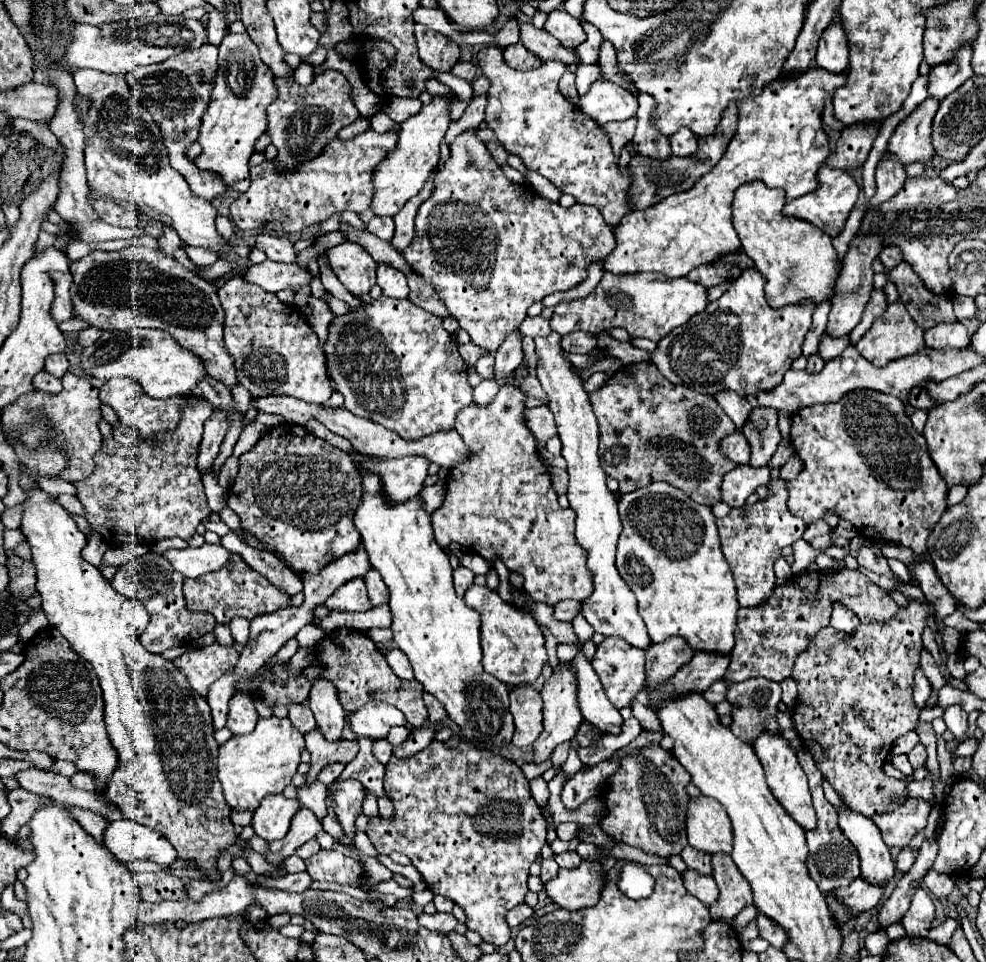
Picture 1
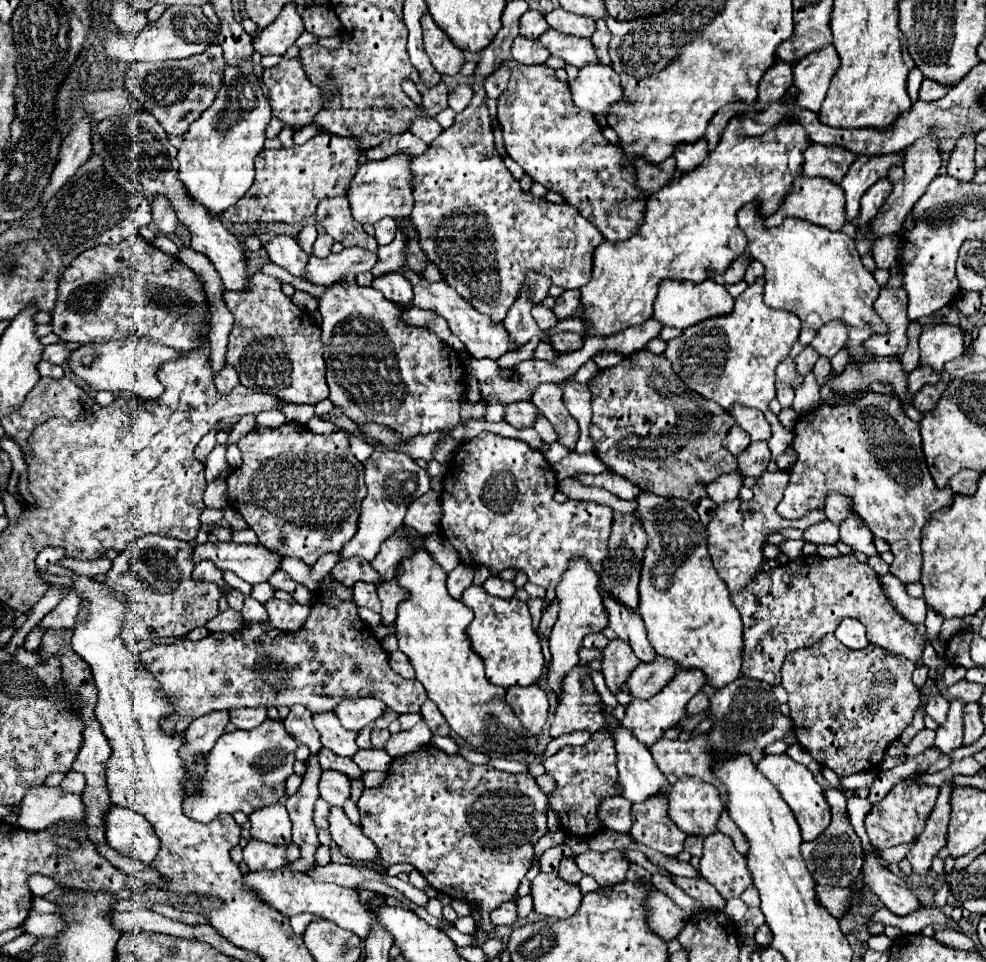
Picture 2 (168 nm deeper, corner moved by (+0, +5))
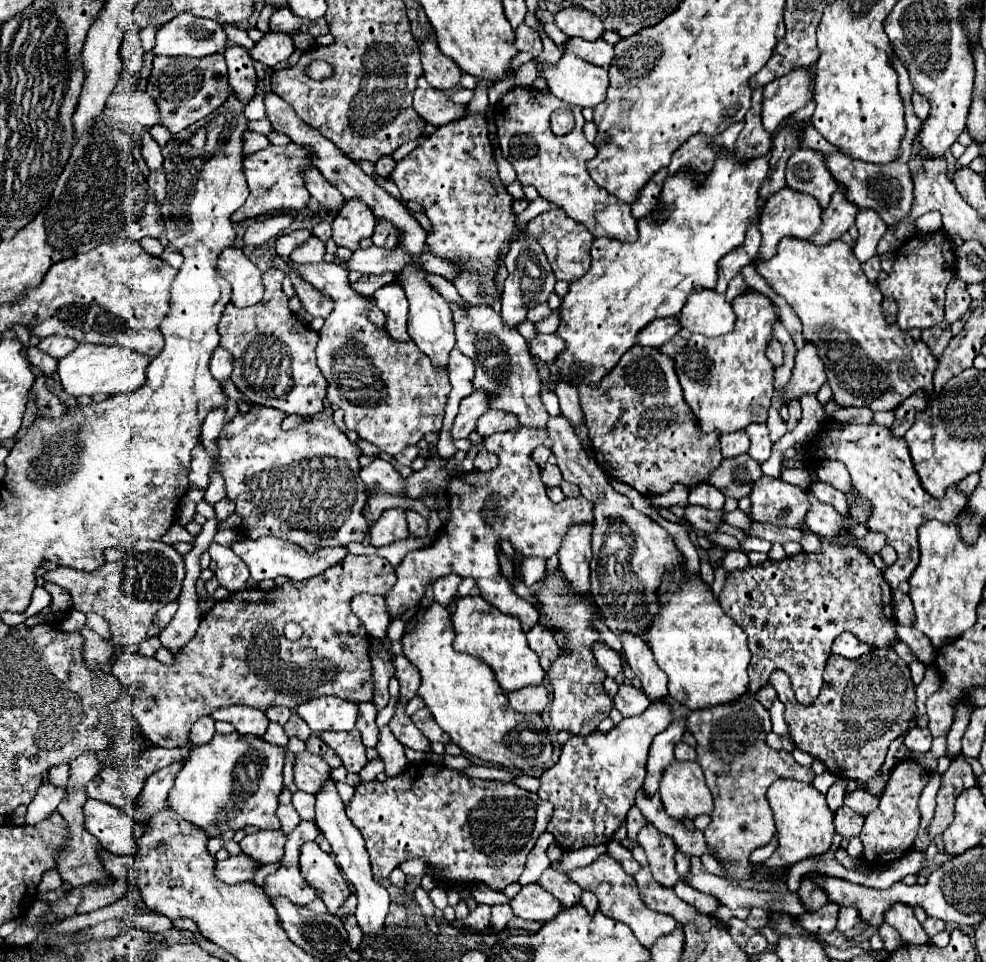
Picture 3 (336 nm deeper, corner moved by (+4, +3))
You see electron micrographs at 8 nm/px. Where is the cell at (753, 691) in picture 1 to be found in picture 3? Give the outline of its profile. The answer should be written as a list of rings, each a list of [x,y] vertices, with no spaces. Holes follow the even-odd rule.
[[[751,694],[739,698],[733,704],[725,706],[715,706],[715,708],[705,708],[705,710],[695,710],[687,714],[687,730],[695,736],[697,740],[697,762],[701,764],[705,772],[705,782],[713,794],[713,810],[711,810],[711,824],[705,828],[705,840],[709,848],[719,854],[719,862],[729,870],[729,880],[737,878],[749,878],[751,872],[751,862],[749,856],[755,848],[767,846],[771,838],[775,836],[775,822],[773,822],[773,812],[771,806],[765,798],[767,788],[779,780],[779,778],[791,778],[799,780],[805,784],[813,784],[815,772],[811,766],[799,766],[791,754],[783,754],[777,750],[771,750],[765,744],[767,732],[771,732],[771,718],[769,710],[765,710]]]

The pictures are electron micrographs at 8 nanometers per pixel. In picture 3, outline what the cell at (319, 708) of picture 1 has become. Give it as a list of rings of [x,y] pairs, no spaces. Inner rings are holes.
[[[359,730],[323,732],[323,734],[319,734],[319,738],[339,754],[339,758],[343,760],[343,766],[347,768],[347,772],[357,774],[367,764],[365,746],[363,746],[363,742],[359,738]]]

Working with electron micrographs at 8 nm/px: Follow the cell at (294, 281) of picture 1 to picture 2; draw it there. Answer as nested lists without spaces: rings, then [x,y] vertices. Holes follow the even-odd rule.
[[[343,248],[339,254],[329,254],[327,258],[311,256],[307,262],[305,280],[311,284],[331,286],[341,278],[353,278],[359,272],[367,272],[377,264],[373,252],[363,248]]]

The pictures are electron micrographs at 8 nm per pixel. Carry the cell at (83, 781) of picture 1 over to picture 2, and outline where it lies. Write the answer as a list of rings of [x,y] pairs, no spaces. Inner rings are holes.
[[[69,770],[67,776],[63,778],[61,782],[61,788],[65,792],[73,792],[73,794],[83,794],[83,788],[85,788],[85,776],[75,772],[75,770]]]

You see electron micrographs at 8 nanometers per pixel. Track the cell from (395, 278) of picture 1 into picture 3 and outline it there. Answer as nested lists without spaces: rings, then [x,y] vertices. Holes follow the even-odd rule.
[[[387,284],[373,294],[373,300],[383,310],[387,322],[385,332],[395,340],[411,340],[407,334],[407,296],[399,284]]]

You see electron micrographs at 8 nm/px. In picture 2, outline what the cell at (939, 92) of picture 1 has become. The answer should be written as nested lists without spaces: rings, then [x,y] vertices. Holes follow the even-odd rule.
[[[925,78],[921,84],[921,90],[919,90],[919,100],[933,102],[933,100],[943,98],[947,92],[949,92],[949,88],[943,88],[943,84],[935,84],[935,80]]]

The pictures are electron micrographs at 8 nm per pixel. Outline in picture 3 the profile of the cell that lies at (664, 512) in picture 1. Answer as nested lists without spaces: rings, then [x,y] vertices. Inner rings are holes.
[[[665,576],[659,588],[659,602],[659,616],[647,636],[657,666],[669,678],[669,696],[689,710],[701,710],[737,702],[747,694],[747,666],[751,660],[747,634],[721,610],[717,598],[707,586],[703,586],[701,578],[685,576],[681,584],[675,584]]]

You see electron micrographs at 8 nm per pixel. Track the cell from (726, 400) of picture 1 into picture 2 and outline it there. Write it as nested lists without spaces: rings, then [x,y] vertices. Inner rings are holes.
[[[737,404],[737,408],[731,410],[729,414],[735,418],[735,424],[751,436],[751,440],[769,440],[771,438],[771,426],[759,410],[743,408]]]

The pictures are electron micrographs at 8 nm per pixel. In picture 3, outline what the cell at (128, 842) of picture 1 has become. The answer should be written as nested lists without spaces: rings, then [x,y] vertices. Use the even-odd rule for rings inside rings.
[[[89,798],[83,804],[83,814],[87,830],[101,842],[105,850],[135,856],[137,844],[133,838],[133,822],[125,810]]]

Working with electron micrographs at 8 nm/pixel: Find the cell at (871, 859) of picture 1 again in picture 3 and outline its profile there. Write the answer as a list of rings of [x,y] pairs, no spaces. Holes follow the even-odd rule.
[[[895,904],[887,914],[885,914],[885,922],[891,924],[903,938],[905,944],[911,946],[923,946],[929,942],[929,936],[925,934],[923,926],[917,922],[917,918],[913,916],[913,908],[907,904]]]

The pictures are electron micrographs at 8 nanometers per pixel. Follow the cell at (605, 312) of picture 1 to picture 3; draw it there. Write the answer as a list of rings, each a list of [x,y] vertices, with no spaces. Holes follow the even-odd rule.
[[[695,290],[679,314],[681,326],[703,336],[723,336],[733,330],[735,314],[725,294],[715,290]]]

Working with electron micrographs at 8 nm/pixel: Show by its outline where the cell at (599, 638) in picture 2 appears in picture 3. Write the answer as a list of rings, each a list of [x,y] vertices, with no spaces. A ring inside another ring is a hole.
[[[593,646],[593,652],[595,652],[595,658],[597,658],[597,662],[599,662],[599,666],[601,666],[601,670],[605,670],[605,674],[607,676],[611,676],[611,678],[615,678],[617,674],[621,674],[621,658],[609,648],[609,646]]]

